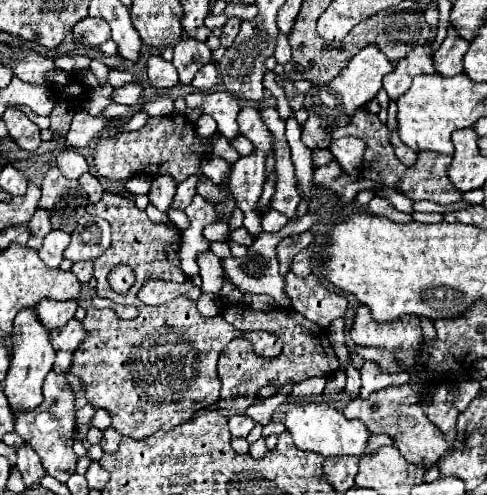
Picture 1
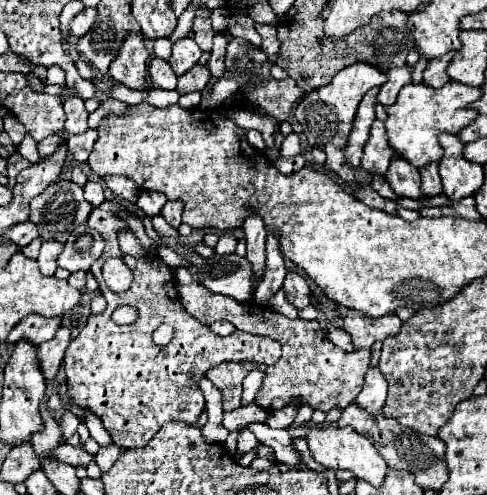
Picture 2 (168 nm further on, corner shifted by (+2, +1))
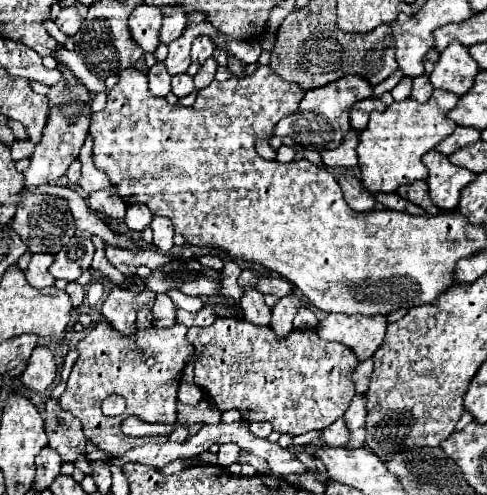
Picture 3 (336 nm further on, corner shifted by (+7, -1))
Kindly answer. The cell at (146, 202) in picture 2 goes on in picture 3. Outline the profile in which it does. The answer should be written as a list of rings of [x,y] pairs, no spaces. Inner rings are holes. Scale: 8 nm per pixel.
[[[135,204],[131,208],[127,208],[127,216],[125,216],[125,224],[129,226],[129,230],[135,232],[143,232],[149,224],[151,224],[151,212],[149,208],[145,208],[145,204]]]

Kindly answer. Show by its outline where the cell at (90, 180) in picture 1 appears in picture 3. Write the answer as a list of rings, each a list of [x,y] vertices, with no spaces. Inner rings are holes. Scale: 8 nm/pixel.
[[[101,190],[101,192],[93,192],[89,196],[89,208],[93,212],[101,212],[101,214],[107,214],[109,218],[113,220],[119,220],[123,222],[123,216],[127,212],[125,204],[119,200],[117,194],[109,192],[109,190]]]

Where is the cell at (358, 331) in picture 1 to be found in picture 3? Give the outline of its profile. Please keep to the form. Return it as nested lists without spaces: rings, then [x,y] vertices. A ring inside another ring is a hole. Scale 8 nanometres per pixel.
[[[327,314],[319,320],[317,336],[321,340],[341,342],[351,348],[357,360],[371,358],[383,342],[387,330],[387,318],[377,316],[347,316],[347,314]]]

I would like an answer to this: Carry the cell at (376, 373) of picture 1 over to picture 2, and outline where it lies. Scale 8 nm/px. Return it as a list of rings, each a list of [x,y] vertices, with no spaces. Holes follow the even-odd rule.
[[[370,366],[364,378],[364,388],[354,400],[362,408],[366,408],[370,414],[378,414],[386,402],[386,378],[382,376],[378,366]]]

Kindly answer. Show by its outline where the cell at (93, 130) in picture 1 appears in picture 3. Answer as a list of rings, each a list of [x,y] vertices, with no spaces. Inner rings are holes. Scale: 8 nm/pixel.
[[[15,140],[13,146],[11,146],[11,156],[15,160],[21,160],[21,158],[29,158],[33,154],[33,148],[35,144],[29,142],[29,140]]]

